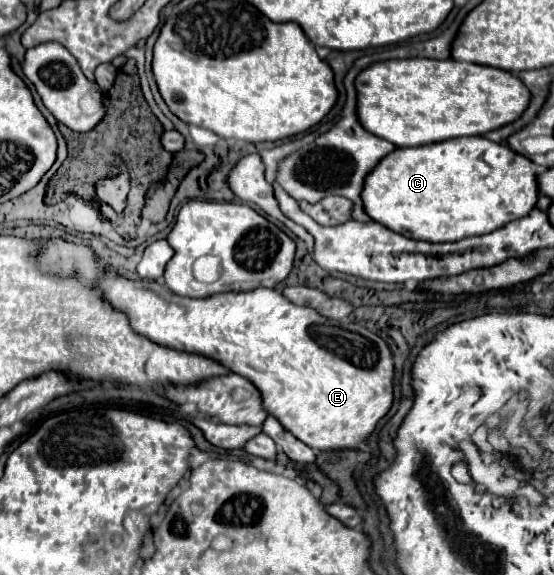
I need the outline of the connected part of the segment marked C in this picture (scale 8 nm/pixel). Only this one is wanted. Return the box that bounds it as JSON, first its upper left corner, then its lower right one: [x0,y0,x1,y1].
[360,136,538,242]

